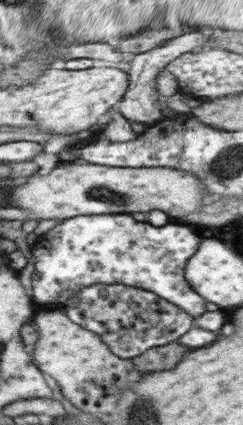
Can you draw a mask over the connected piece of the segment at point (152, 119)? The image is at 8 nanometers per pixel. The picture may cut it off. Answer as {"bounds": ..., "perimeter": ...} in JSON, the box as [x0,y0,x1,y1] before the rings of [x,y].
{"bounds":[117,28,212,126],"perimeter":[[[198,28],[198,31],[183,33],[175,38],[170,38],[162,45],[159,45],[158,48],[148,50],[147,52],[139,51],[134,55],[130,59],[130,69],[127,71],[130,77],[130,86],[123,97],[121,105],[117,107],[117,110],[128,121],[141,122],[146,126],[150,126],[163,118],[162,109],[164,106],[158,101],[161,96],[156,89],[156,78],[158,74],[165,69],[171,60],[175,60],[175,58],[181,56],[181,54],[185,54],[185,52],[195,51],[197,48],[200,48],[200,46],[208,44],[212,33],[212,29]]]}

